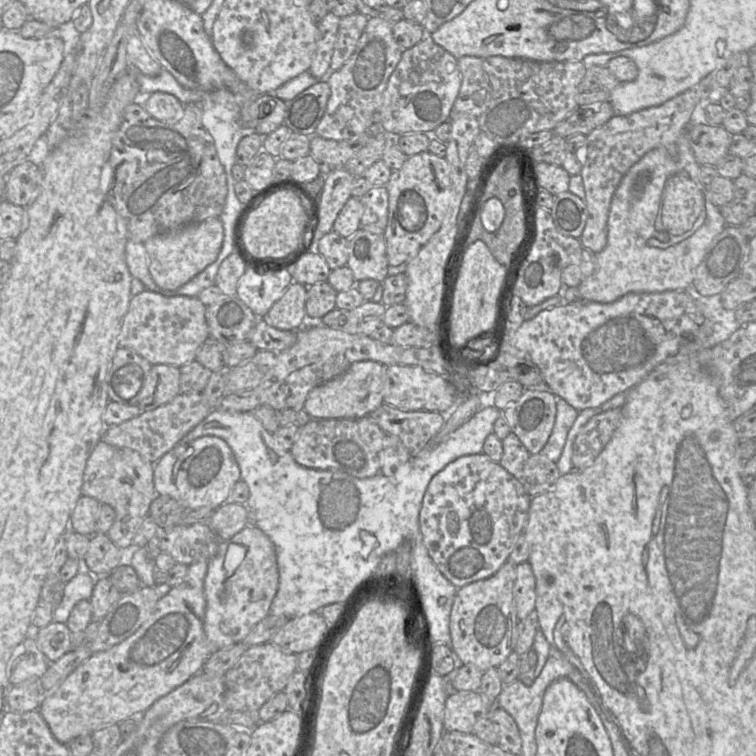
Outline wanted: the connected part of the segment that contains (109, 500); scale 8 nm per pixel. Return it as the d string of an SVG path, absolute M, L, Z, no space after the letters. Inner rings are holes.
M103 440L98 442L87 460L82 495L95 498L114 509L116 517L107 536L120 549L129 550L137 529L149 515L150 505L157 495L154 465L136 451L112 446Z

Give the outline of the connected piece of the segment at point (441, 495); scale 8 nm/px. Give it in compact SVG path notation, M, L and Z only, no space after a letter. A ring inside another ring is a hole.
M485 453L461 456L449 463L431 479L424 494L419 514L419 524L423 542L439 571L457 588L494 575L501 566L509 560L516 539L524 531L528 521L531 499L532 497L526 492L521 481L505 470L499 462L491 460Z

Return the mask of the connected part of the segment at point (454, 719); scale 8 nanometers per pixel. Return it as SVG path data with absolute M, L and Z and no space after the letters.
M456 691L455 693L448 695L445 702L443 719L445 731L472 733L476 722L483 717L488 717L488 714L494 705L496 704L489 703L480 691Z

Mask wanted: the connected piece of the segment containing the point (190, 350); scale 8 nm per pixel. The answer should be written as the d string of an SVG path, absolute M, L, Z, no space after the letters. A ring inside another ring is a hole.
M145 290L131 297L119 345L134 351L151 365L182 367L195 360L199 348L209 337L205 311L206 306L198 297L162 296Z

